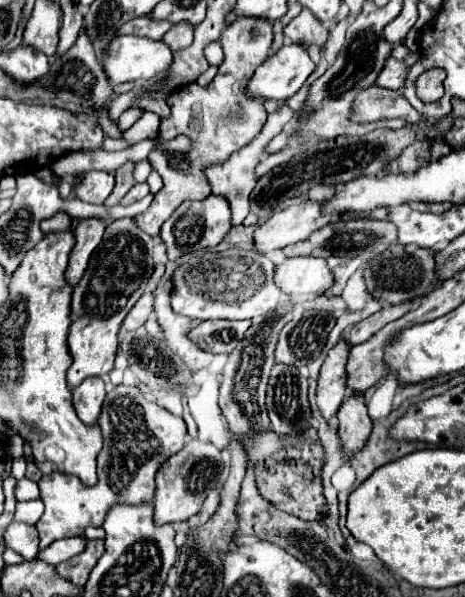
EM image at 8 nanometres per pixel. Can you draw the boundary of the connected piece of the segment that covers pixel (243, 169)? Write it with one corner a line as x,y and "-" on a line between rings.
281,103
279,109
269,115
269,119
267,119
265,127
263,127
263,131
261,131
247,147
243,147
241,151
233,153
225,163
207,167
205,175
207,175
207,179
209,179
211,185
213,185
213,195
221,195
221,197
225,197
225,199
229,201
229,207
231,207
231,225
241,225
243,219
249,215
249,193
253,191
253,187
255,187
255,183
257,183
257,177
255,177
255,173
253,173
253,171
255,171
255,165
257,165
259,159
261,159
263,147
265,147
277,133
281,133
283,127
285,127
285,123
291,121
293,115
295,115
295,111
293,111
291,107
287,107
287,103

